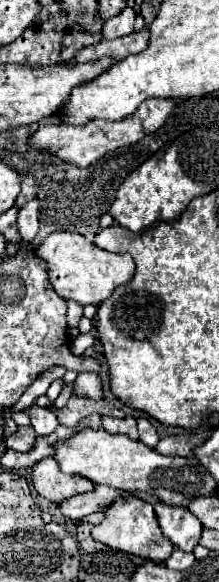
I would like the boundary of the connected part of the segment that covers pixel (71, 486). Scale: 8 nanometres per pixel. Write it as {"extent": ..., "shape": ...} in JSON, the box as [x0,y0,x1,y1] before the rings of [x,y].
{"extent":[30,456,94,504],"shape":[[[48,456],[48,458],[42,458],[40,462],[36,462],[32,466],[30,480],[34,484],[34,490],[52,504],[56,504],[64,498],[82,494],[82,492],[90,492],[94,486],[84,476],[64,474],[54,456]]]}

